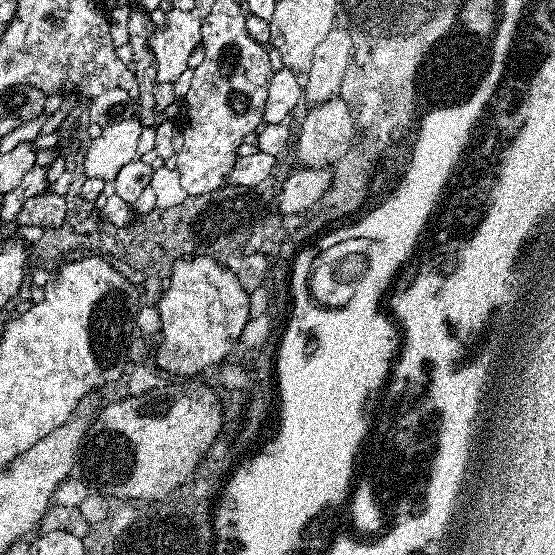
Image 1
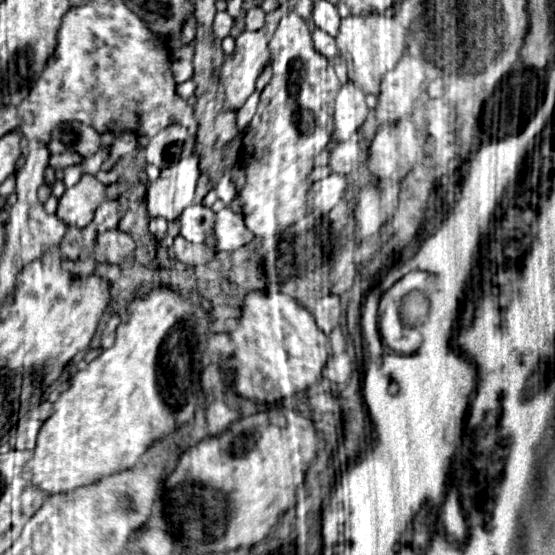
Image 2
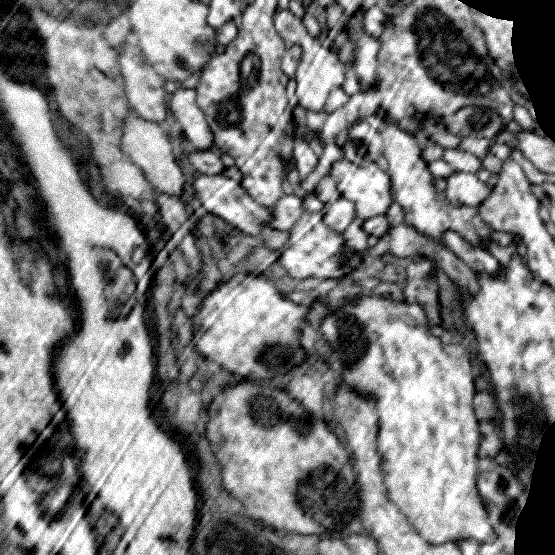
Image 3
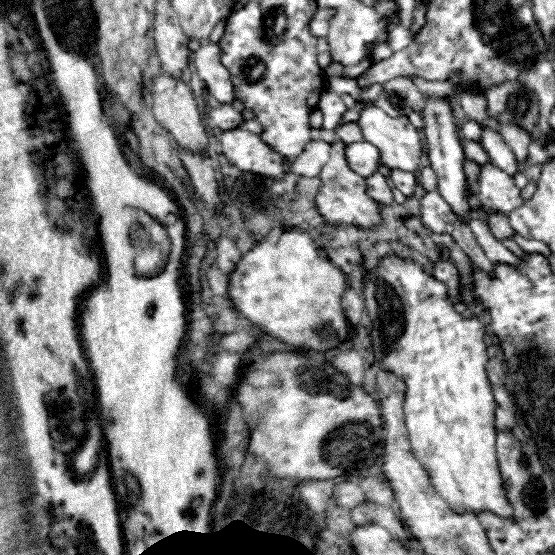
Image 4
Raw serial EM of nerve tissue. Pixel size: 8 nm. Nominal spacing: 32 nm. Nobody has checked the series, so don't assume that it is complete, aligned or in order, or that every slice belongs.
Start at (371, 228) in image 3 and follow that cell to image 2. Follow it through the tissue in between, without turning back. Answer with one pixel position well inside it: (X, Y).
(159, 227)

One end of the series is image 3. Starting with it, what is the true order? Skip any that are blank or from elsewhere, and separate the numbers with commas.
3, 4, 1, 2

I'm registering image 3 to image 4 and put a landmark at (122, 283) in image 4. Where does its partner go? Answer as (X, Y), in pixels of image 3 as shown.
(93, 329)

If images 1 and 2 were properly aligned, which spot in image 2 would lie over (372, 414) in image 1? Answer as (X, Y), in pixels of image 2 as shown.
(455, 439)

